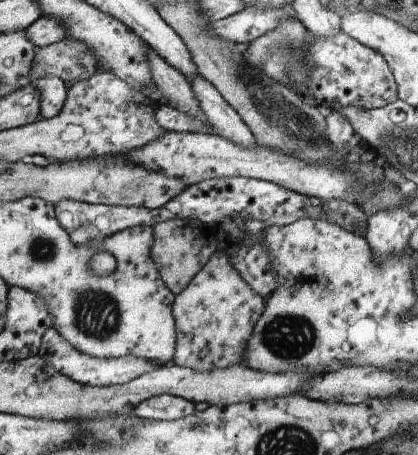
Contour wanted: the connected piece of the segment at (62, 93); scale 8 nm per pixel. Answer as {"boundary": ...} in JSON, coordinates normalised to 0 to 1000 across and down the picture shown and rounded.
{"boundary":[[[105,167],[81,171],[74,182],[96,202],[98,224],[93,244],[108,262],[129,259],[144,251],[160,213],[156,180],[139,167]]]}

